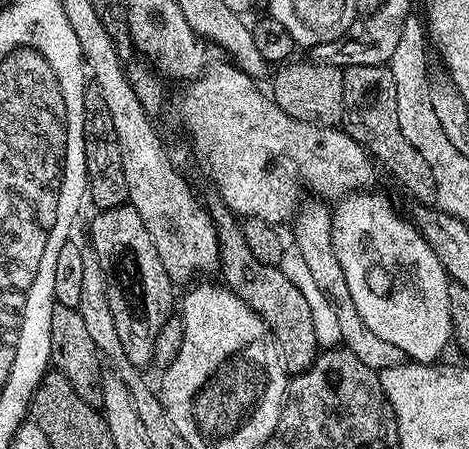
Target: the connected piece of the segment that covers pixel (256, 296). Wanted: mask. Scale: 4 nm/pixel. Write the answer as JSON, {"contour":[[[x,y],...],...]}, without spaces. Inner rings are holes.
{"contour":[[[210,203],[208,209],[219,238],[220,279],[246,306],[263,317],[273,341],[277,343],[277,349],[281,352],[281,362],[286,373],[307,371],[315,362],[319,351],[314,323],[311,322],[311,306],[307,306],[307,298],[303,298],[303,293],[295,287],[295,282],[291,282],[291,278],[287,278],[287,274],[283,274],[278,265],[259,262],[259,258],[251,254],[244,227],[224,204]]]}

